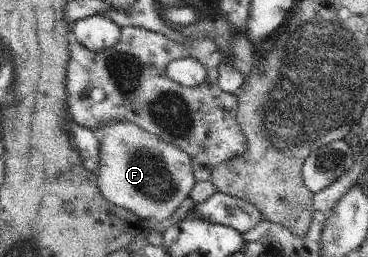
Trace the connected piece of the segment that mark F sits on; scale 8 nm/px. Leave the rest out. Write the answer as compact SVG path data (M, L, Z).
M108 121L101 126L101 129L104 135L99 139L100 166L96 174L102 196L116 206L131 210L149 227L170 218L196 184L192 157L171 142L166 142L158 135L146 132L130 121Z

